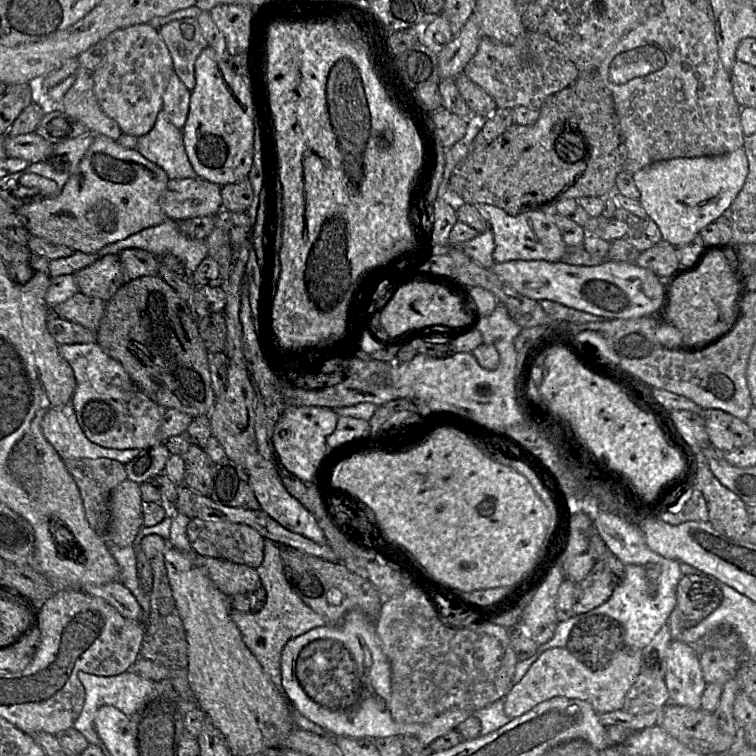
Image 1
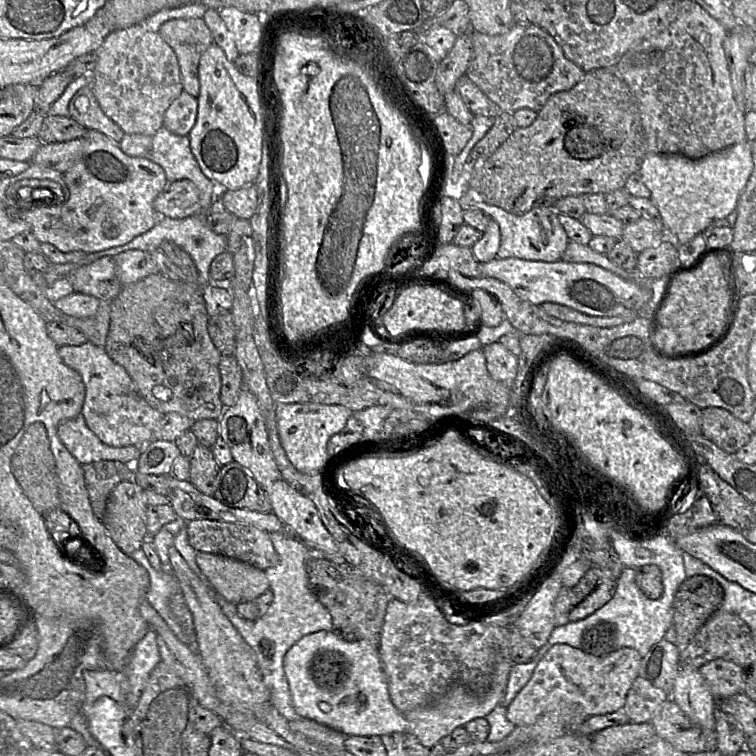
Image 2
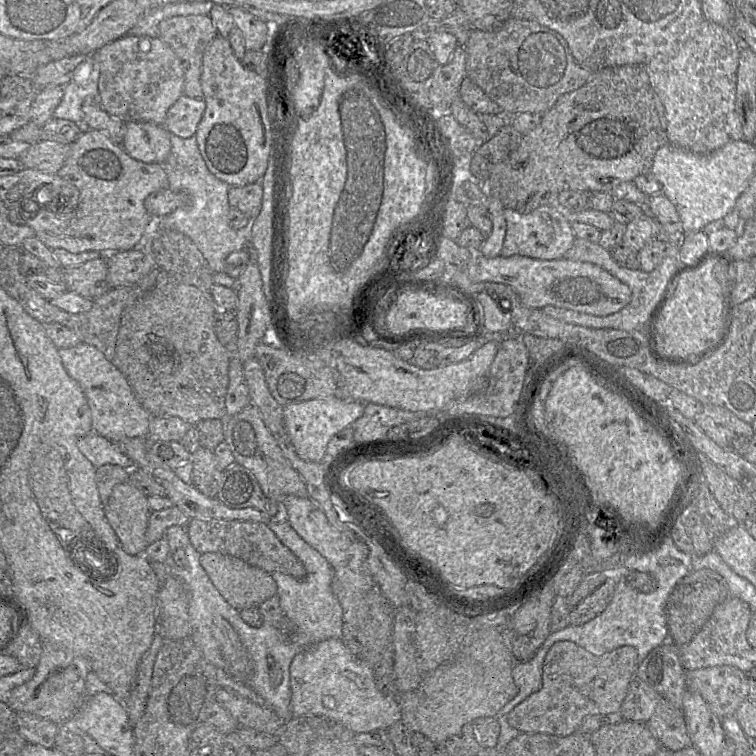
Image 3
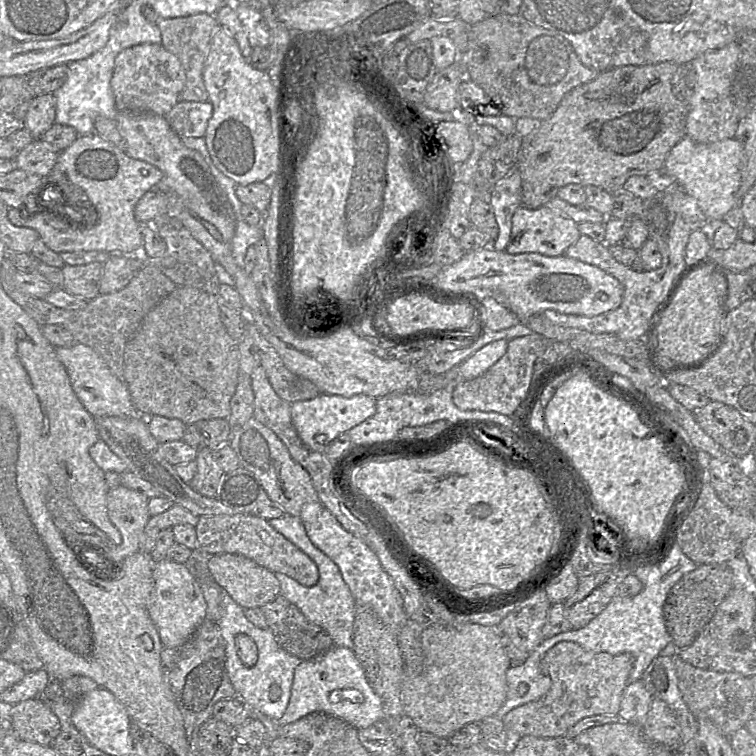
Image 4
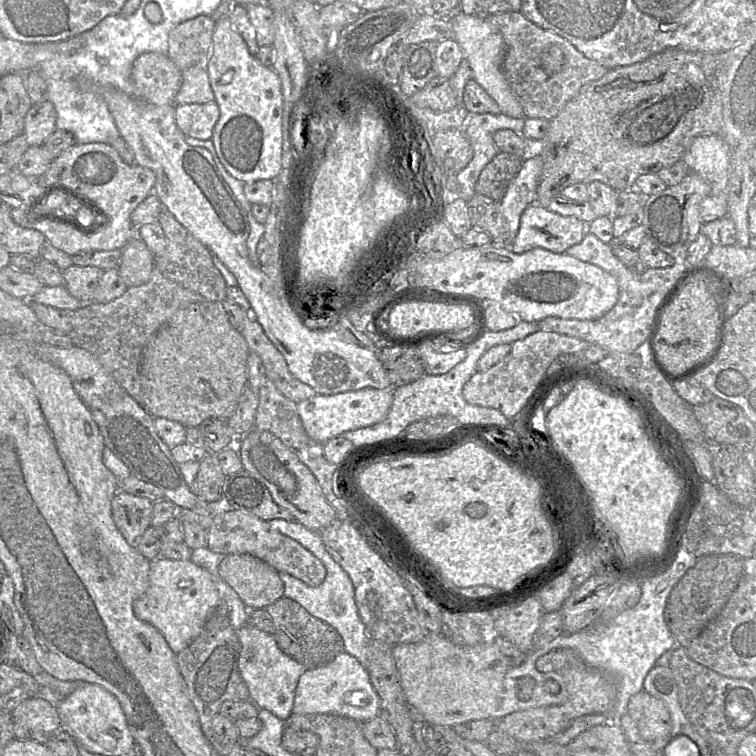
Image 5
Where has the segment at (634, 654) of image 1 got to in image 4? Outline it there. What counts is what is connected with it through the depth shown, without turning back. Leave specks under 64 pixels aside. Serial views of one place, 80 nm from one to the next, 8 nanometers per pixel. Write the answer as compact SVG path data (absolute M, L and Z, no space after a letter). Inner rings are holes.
M559 642L547 651L540 661L540 669L551 678L550 689L539 699L509 711L502 719L504 727L506 730L513 730L521 736L563 737L570 727L585 717L617 715L633 664L634 657L629 653L617 655L595 653L575 642Z

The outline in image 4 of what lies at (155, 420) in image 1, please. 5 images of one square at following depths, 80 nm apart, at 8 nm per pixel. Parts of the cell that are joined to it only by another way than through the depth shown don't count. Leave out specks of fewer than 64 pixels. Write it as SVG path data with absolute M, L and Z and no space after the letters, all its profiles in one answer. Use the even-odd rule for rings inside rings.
M74 344L71 347L55 347L55 352L67 371L76 396L95 419L139 415L123 379L112 373L95 350L83 344Z

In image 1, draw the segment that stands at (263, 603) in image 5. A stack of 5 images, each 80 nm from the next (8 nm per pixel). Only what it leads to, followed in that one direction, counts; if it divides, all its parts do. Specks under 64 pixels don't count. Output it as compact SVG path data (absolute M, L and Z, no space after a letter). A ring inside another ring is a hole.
M194 555L194 563L203 567L218 589L231 598L262 587L257 570L250 566L202 555Z

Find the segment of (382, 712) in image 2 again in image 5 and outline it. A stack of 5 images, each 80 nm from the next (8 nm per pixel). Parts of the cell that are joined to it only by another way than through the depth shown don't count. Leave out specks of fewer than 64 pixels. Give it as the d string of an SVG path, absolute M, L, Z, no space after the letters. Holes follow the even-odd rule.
M347 652L330 663L306 670L299 678L292 715L332 714L366 722L381 714L380 698L364 665Z

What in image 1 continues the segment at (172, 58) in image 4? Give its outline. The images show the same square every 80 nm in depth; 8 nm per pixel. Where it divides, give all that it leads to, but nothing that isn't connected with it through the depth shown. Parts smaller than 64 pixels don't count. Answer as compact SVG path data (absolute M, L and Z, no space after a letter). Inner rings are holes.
M148 23L138 24L111 32L104 39L105 56L93 72L94 93L102 111L117 122L124 134L141 137L152 130L159 112L163 109L163 94L175 73L169 50L158 29Z

